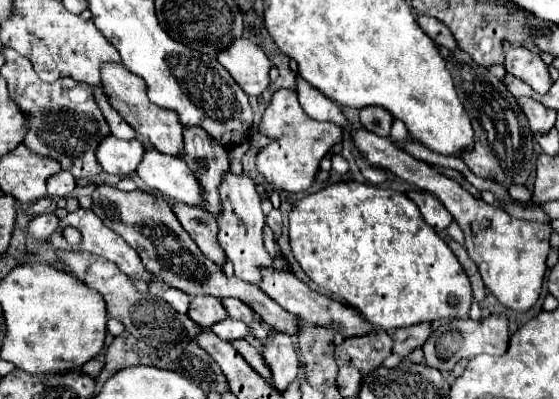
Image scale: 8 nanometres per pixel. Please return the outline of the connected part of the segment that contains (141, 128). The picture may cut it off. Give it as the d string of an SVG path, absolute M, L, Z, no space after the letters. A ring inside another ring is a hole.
M108 63L102 67L102 85L106 89L106 95L110 97L110 105L120 113L120 117L136 131L136 135L148 143L156 151L162 151L164 155L182 155L182 125L178 123L178 115L172 111L162 111L160 107L154 107L150 99L146 99L146 83L138 79L138 75L126 71L126 67Z

